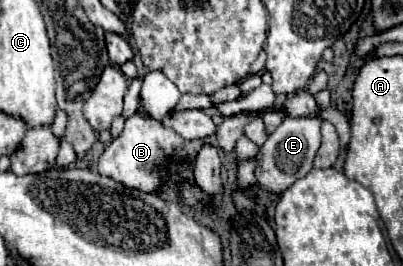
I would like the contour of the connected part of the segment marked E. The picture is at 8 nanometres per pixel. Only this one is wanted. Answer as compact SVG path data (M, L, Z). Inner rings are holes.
M286 116L284 122L268 136L256 156L256 184L270 192L282 194L286 192L298 178L304 178L312 170L312 162L316 150L320 146L320 118L290 118Z

